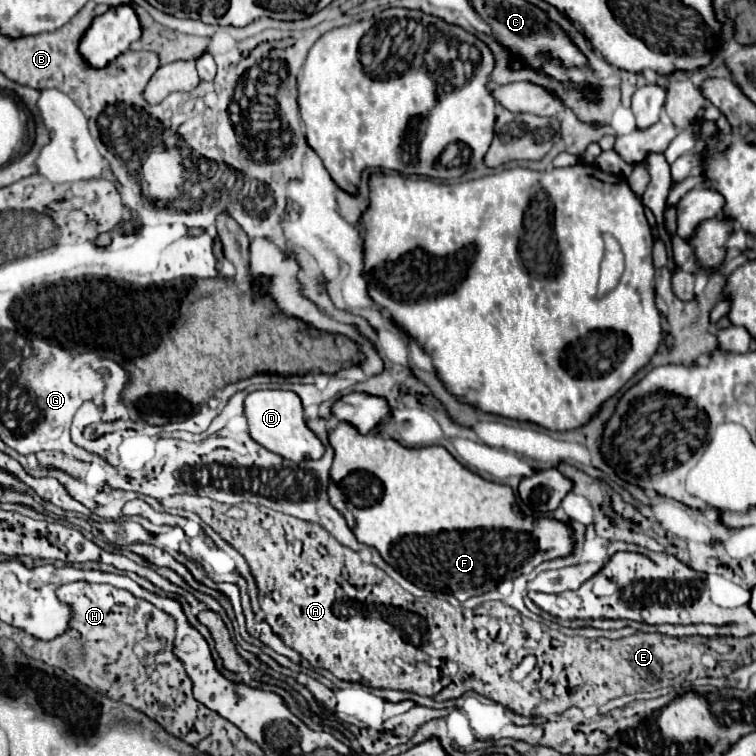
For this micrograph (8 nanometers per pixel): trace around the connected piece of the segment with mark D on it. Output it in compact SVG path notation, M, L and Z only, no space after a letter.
M267 389L249 393L245 399L245 415L249 419L249 433L251 437L267 447L269 451L287 457L295 463L305 459L321 459L325 453L325 445L321 439L309 429L303 415L303 403L297 393L283 391L283 389Z

